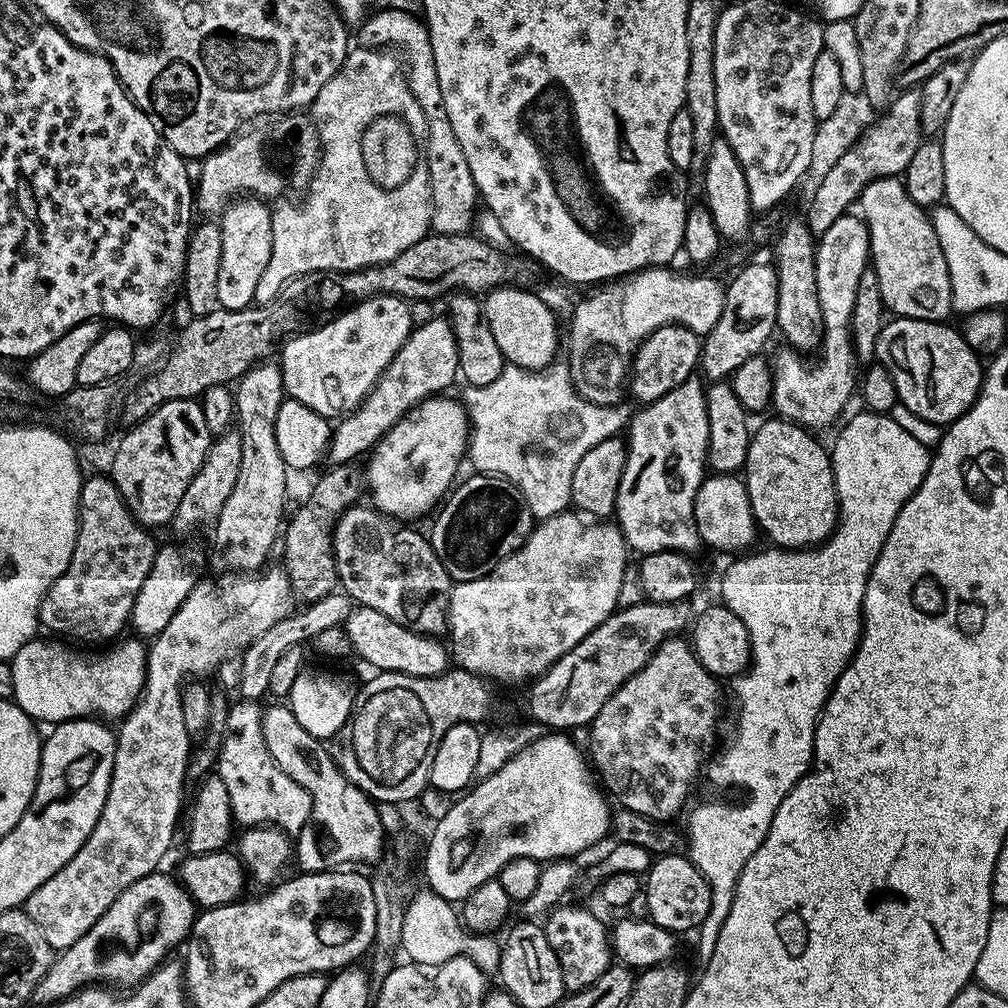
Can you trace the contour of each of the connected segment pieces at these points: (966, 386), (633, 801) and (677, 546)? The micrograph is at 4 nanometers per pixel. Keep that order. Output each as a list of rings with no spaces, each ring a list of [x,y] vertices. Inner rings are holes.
[[[896,316],[883,325],[880,332],[875,333],[875,359],[890,374],[896,387],[896,399],[908,412],[913,412],[920,420],[928,424],[947,426],[954,423],[978,398],[980,385],[986,375],[985,369],[980,368],[981,357],[978,352],[967,344],[960,330],[951,328],[952,324],[938,321],[920,321],[918,318]]]
[[[673,638],[663,640],[646,666],[635,672],[608,699],[606,706],[598,710],[587,729],[590,764],[598,773],[603,787],[609,793],[612,791],[623,807],[657,822],[671,821],[668,820],[671,816],[679,814],[696,779],[699,776],[701,779],[702,765],[706,760],[704,751],[712,740],[712,728],[720,724],[720,686],[721,681],[700,664],[692,644],[684,638]]]
[[[689,378],[677,384],[662,398],[645,404],[640,413],[631,417],[626,429],[628,457],[622,474],[622,482],[616,495],[615,523],[618,525],[629,549],[637,548],[640,554],[650,552],[695,553],[702,541],[694,522],[694,498],[706,475],[708,462],[708,411],[706,410],[706,384],[703,379]]]

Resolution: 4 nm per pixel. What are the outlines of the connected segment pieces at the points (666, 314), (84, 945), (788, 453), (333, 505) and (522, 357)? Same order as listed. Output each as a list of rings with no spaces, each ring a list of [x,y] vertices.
[[[668,266],[645,268],[639,272],[633,272],[615,282],[605,283],[597,287],[593,296],[588,296],[576,304],[573,318],[566,332],[566,363],[570,370],[570,378],[574,382],[576,392],[583,400],[589,400],[592,404],[616,406],[626,396],[625,384],[630,375],[632,357],[636,355],[636,349],[641,342],[652,333],[655,328],[661,328],[667,324],[681,324],[683,328],[689,328],[691,332],[700,334],[714,330],[715,320],[722,318],[722,306],[724,305],[725,285],[719,284],[712,276],[679,276]]]
[[[154,871],[126,886],[126,890],[114,898],[106,914],[102,914],[78,942],[53,959],[50,970],[46,970],[42,982],[38,982],[32,1000],[51,1006],[56,1000],[66,1000],[73,992],[89,986],[131,990],[165,963],[172,954],[168,952],[187,941],[198,908],[179,879],[172,877],[171,880],[162,873]]]
[[[783,418],[771,419],[751,433],[742,469],[752,516],[775,547],[803,550],[819,546],[835,532],[840,518],[829,449],[823,448],[809,429]]]
[[[351,462],[329,467],[328,472],[322,473],[320,481],[313,486],[308,501],[292,517],[287,517],[286,527],[282,532],[282,567],[287,572],[293,589],[308,588],[312,598],[325,596],[337,587],[336,559],[332,553],[332,530],[336,527],[336,517],[359,501],[356,499],[360,496],[362,472],[359,472],[356,466]]]
[[[524,286],[493,288],[483,297],[482,307],[484,309],[484,319],[490,326],[490,334],[494,334],[494,339],[498,341],[498,350],[502,350],[508,364],[516,364],[519,368],[539,370],[548,367],[553,360],[557,359],[559,352],[556,351],[559,348],[561,351],[562,348],[562,332],[556,329],[556,326],[558,327],[557,315],[552,312],[550,306],[546,306],[546,303],[542,302],[535,291]]]

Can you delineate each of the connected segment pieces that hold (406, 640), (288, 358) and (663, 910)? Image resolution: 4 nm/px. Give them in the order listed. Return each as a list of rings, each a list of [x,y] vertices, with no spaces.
[[[363,606],[357,607],[349,614],[348,620],[343,623],[342,627],[350,638],[355,655],[357,657],[360,655],[366,663],[373,664],[373,669],[382,672],[401,672],[402,674],[410,674],[411,676],[443,676],[445,672],[449,671],[449,649],[445,645],[443,648],[436,641],[439,639],[435,635],[415,632],[412,628],[403,628],[398,622],[386,618],[386,614],[378,614],[378,610]]]
[[[372,296],[321,328],[293,335],[278,356],[285,393],[302,406],[310,406],[319,416],[340,418],[355,412],[413,332],[408,308],[409,301],[399,296]]]
[[[669,853],[657,857],[645,875],[644,891],[647,894],[647,917],[673,934],[699,929],[710,910],[709,884],[692,861],[682,854]]]

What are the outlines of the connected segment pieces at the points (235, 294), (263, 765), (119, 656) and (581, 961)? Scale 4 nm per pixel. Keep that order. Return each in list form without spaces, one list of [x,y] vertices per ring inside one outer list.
[[[236,198],[219,213],[222,236],[221,265],[218,266],[218,302],[221,308],[242,310],[255,301],[258,278],[270,262],[272,212],[260,198]]]
[[[238,700],[229,707],[225,720],[224,732],[218,746],[216,774],[226,784],[230,794],[233,819],[243,827],[273,826],[283,829],[289,836],[299,835],[307,829],[312,816],[312,799],[304,787],[294,782],[288,774],[282,773],[276,765],[270,752],[266,749],[265,738],[261,728],[262,708],[255,701]]]
[[[33,638],[25,642],[22,650],[18,650],[10,661],[11,699],[33,721],[45,720],[48,726],[81,718],[103,718],[113,722],[112,720],[119,721],[132,711],[140,699],[144,682],[146,644],[143,639],[121,639],[104,650],[109,652],[104,652],[101,656],[91,656],[88,653],[91,651],[88,650],[75,652],[74,649],[67,648],[72,646],[56,638],[40,639]]]
[[[557,906],[547,913],[542,927],[550,950],[562,966],[562,982],[569,993],[582,991],[613,963],[614,956],[610,951],[610,932],[602,921],[588,908],[564,908]]]

